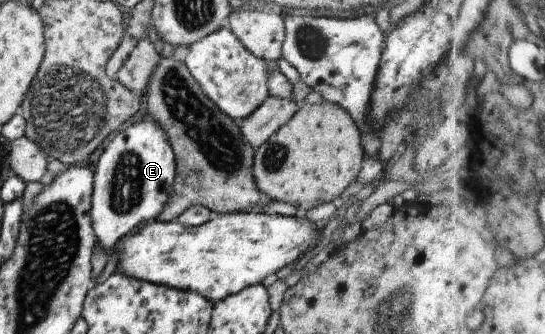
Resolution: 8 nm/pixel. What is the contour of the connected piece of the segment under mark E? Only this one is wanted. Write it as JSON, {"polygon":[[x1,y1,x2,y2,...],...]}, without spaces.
{"polygon":[[145,116,115,135,100,155,93,176,90,215,97,246,111,254,123,236,141,222,156,219,169,202,175,178,177,164,173,148,153,118]]}

